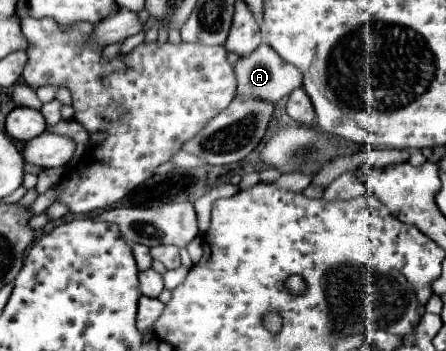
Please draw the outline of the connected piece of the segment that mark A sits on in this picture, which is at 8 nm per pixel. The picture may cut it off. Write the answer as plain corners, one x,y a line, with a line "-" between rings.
260,45
250,55
240,57
234,63
234,73
236,73
236,81
238,81
236,97
240,97
240,99
260,99
260,101
276,103
284,95
290,95
296,87
302,85
302,73
294,65
282,61
278,57
278,53
274,53
274,49
270,49
268,45

